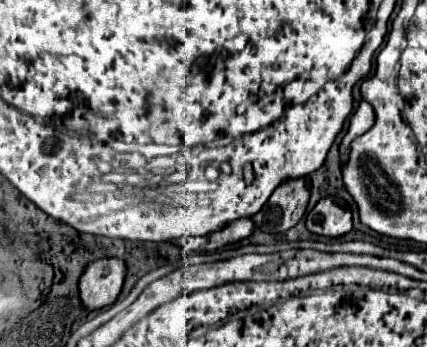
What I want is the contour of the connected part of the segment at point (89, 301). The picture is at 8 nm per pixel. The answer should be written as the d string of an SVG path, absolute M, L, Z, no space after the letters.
M99 258L91 262L83 278L79 278L81 300L89 310L109 306L117 300L123 280L125 280L125 262L121 258Z

